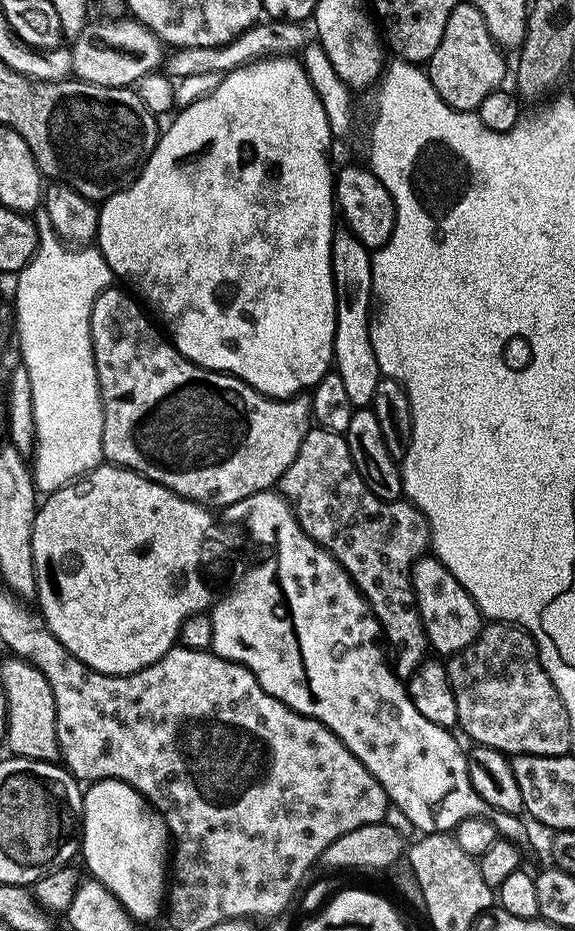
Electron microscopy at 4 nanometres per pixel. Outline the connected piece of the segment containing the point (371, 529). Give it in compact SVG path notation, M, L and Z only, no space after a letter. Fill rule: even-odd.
M319 426L309 427L306 438L302 438L302 446L298 446L294 462L290 462L290 466L286 466L286 474L280 476L278 491L292 507L292 513L296 515L296 521L302 526L304 533L314 543L321 544L332 553L368 600L368 605L372 607L376 621L380 624L383 639L394 657L396 675L401 678L414 675L430 652L428 635L424 633L424 623L416 605L412 585L412 567L429 551L432 542L430 526L422 510L418 510L406 498L378 498L366 486L366 482L362 482L362 474L358 474L354 458L350 458L350 446L346 446L344 433L332 432L329 428ZM359 540L365 540L368 548L363 548Z

